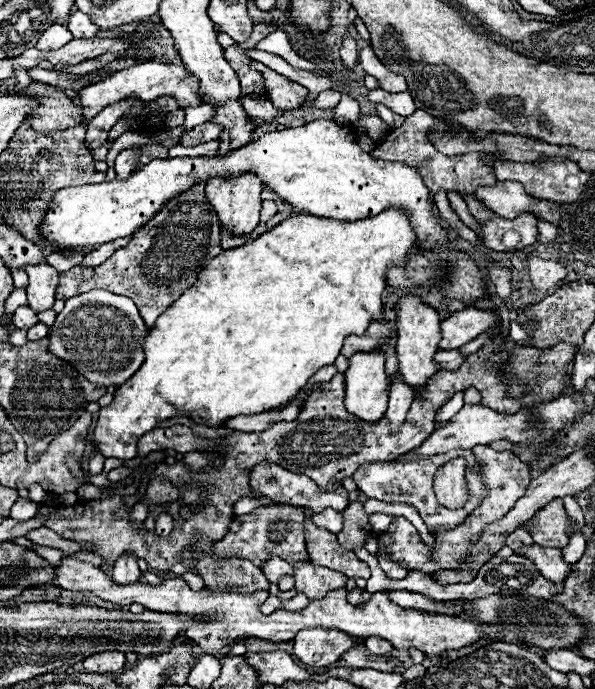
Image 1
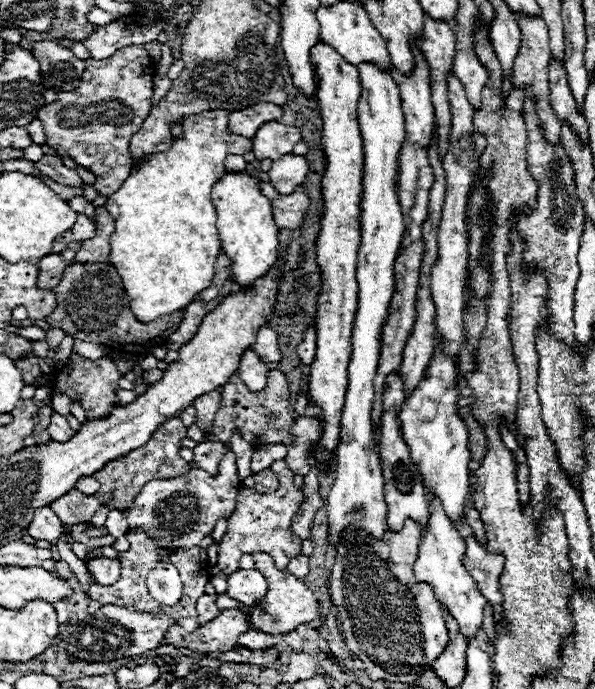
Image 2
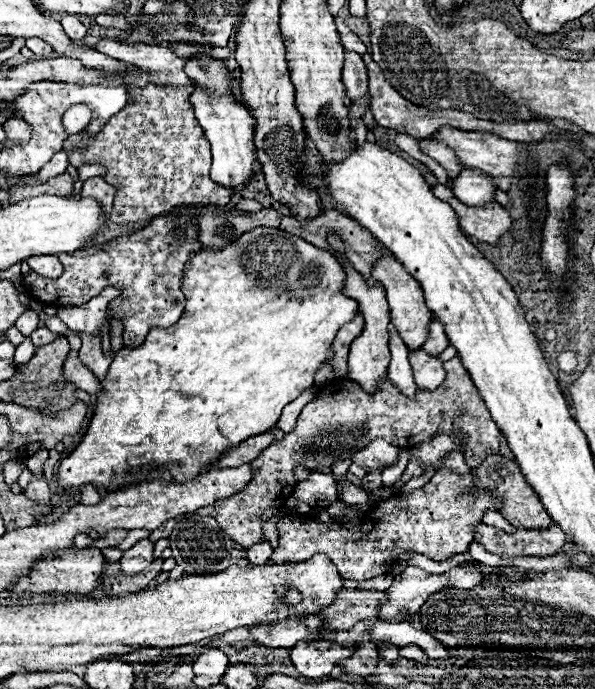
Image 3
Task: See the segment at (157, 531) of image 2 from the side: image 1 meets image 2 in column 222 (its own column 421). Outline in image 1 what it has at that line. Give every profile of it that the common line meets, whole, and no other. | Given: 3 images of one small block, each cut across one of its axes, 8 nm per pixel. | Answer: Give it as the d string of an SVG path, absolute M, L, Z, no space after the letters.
M450 450L446 454L438 454L438 456L428 456L428 458L416 458L416 460L408 460L408 462L366 462L362 464L356 472L354 472L354 480L358 484L358 490L362 490L368 498L376 498L376 500L384 500L384 502L406 502L412 504L422 520L426 522L428 528L438 528L438 526L446 526L452 528L454 524L460 524L476 506L478 502L486 496L486 488L482 484L482 476L478 474L468 474L468 482L470 482L470 498L462 508L456 510L448 510L442 504L438 504L436 494L434 494L434 474L438 472L440 466L444 466L446 462L450 462L452 458L466 458L468 466L478 466L478 462L472 456L472 450Z

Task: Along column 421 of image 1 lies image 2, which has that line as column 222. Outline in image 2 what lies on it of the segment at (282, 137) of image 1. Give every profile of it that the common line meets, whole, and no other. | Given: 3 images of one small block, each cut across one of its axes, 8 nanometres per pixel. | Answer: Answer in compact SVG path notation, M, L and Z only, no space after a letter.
M226 172L212 188L212 202L218 212L218 230L222 236L222 252L230 256L234 276L242 288L264 276L278 260L278 226L274 224L272 204L260 192L260 180L248 172Z

